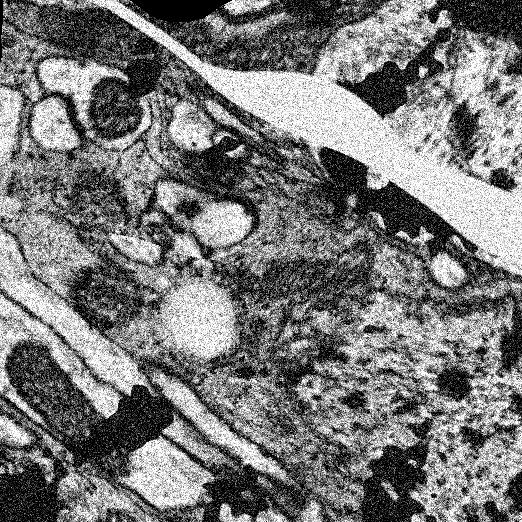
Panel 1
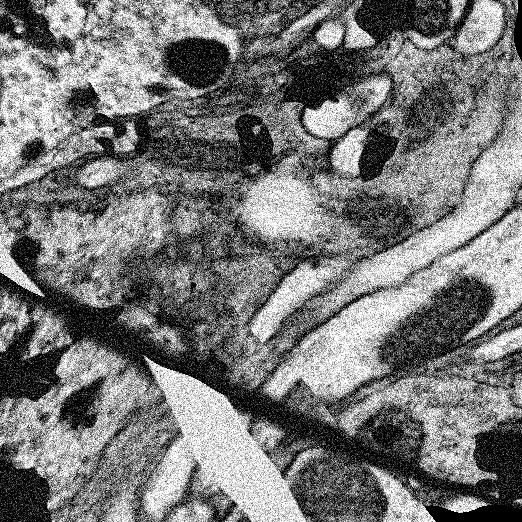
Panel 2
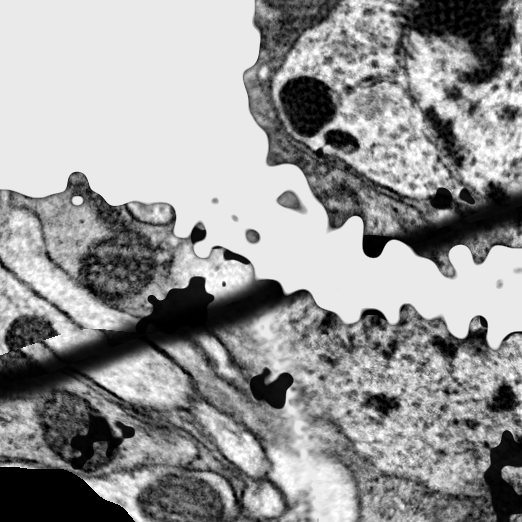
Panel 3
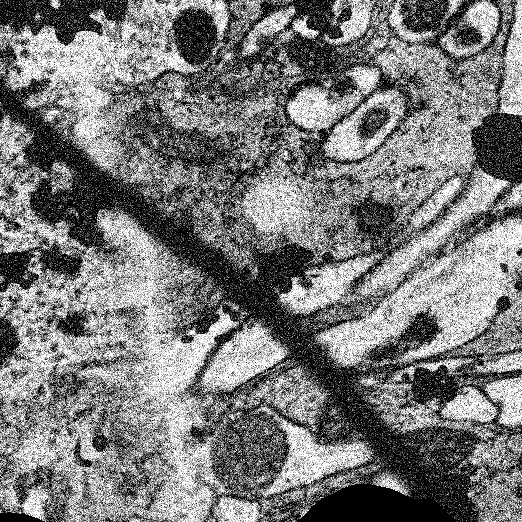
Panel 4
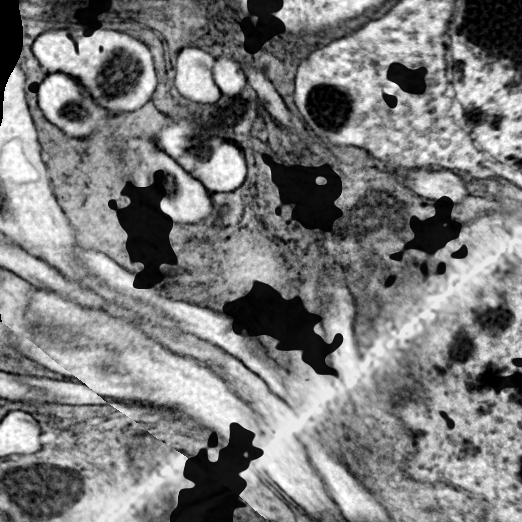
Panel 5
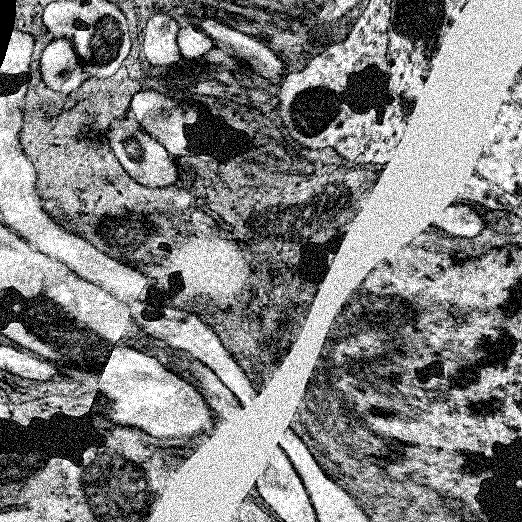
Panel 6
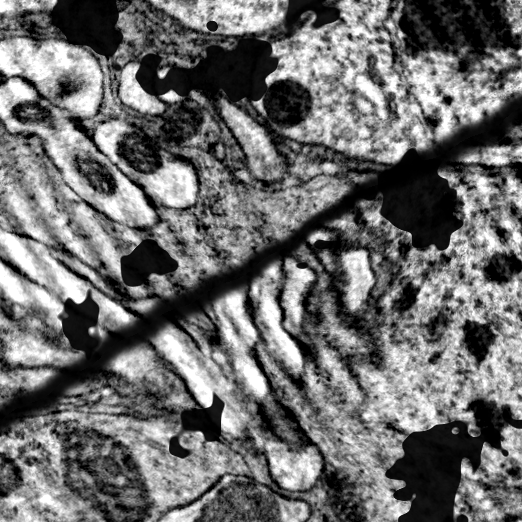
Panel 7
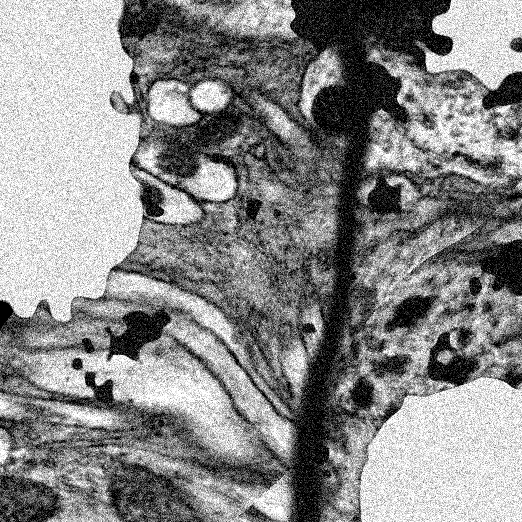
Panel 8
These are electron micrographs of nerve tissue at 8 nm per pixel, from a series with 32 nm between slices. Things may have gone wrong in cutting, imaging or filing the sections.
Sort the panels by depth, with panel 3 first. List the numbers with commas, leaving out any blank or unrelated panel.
3, 1, 2, 6, 4, 5, 8, 7

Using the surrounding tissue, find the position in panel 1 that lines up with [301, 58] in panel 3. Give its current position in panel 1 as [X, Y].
[336, 56]

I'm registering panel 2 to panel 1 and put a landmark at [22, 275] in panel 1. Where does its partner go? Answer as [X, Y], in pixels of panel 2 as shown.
[466, 208]

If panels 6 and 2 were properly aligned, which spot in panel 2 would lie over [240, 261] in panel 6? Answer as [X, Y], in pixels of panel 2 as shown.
[253, 194]

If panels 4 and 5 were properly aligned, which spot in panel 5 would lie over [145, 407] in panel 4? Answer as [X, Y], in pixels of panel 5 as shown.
[403, 518]

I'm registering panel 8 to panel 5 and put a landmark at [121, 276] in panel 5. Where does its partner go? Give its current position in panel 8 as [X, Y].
[115, 276]

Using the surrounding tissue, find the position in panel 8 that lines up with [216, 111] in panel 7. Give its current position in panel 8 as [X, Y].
[260, 115]

